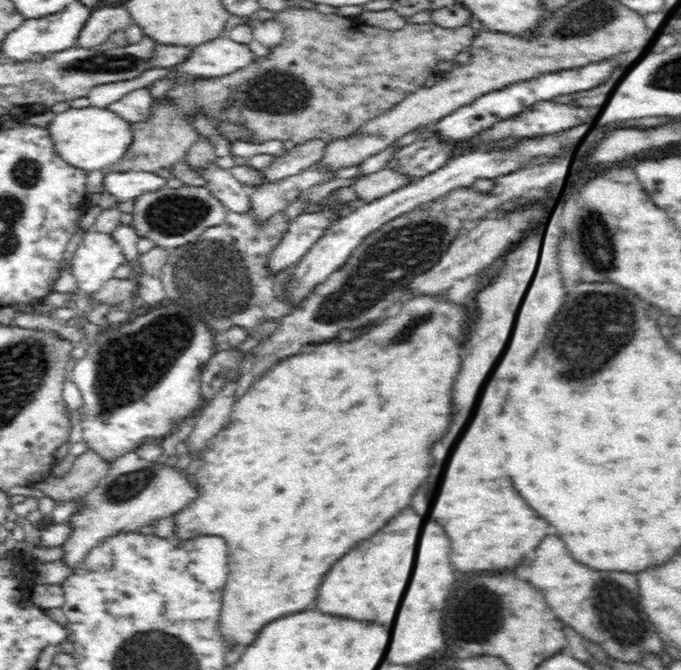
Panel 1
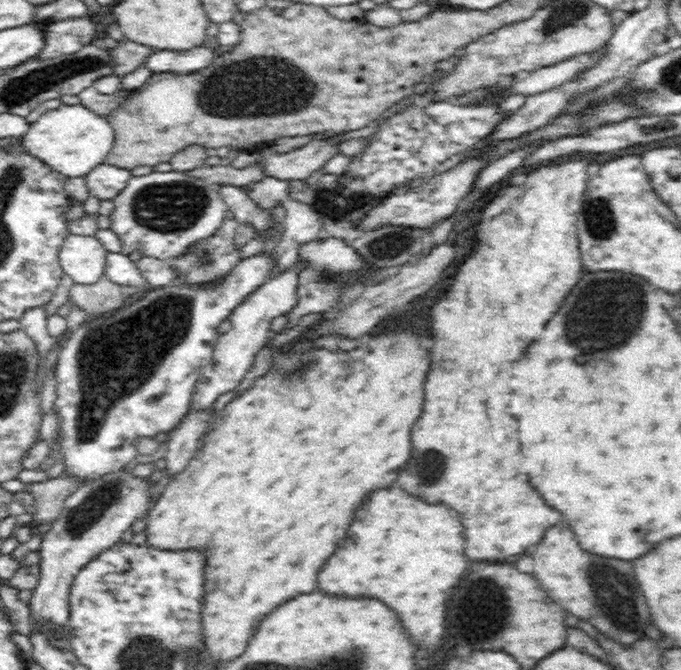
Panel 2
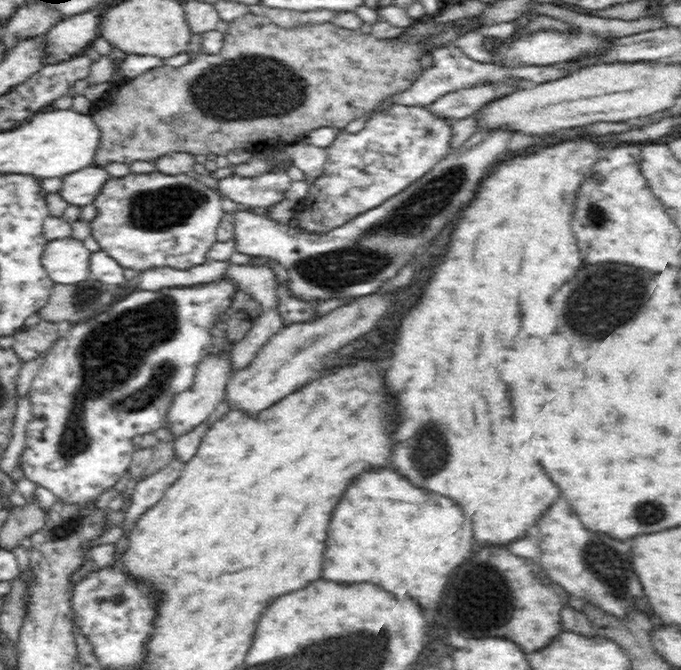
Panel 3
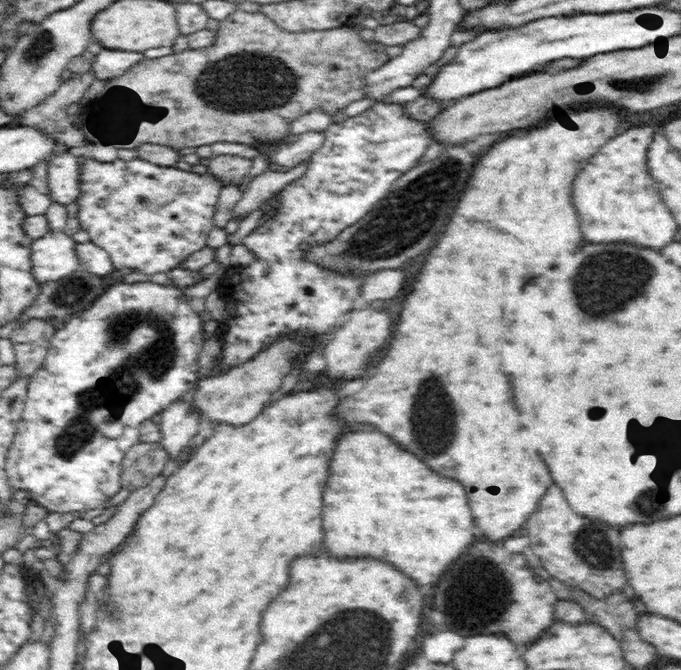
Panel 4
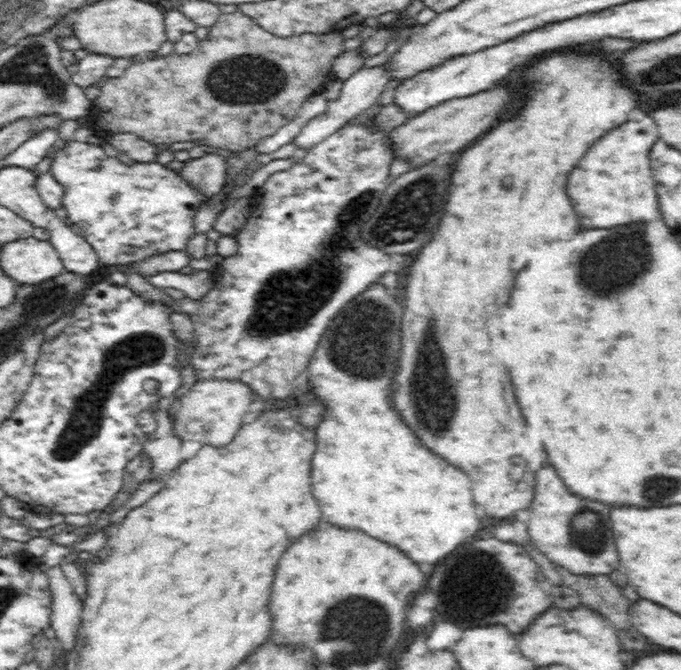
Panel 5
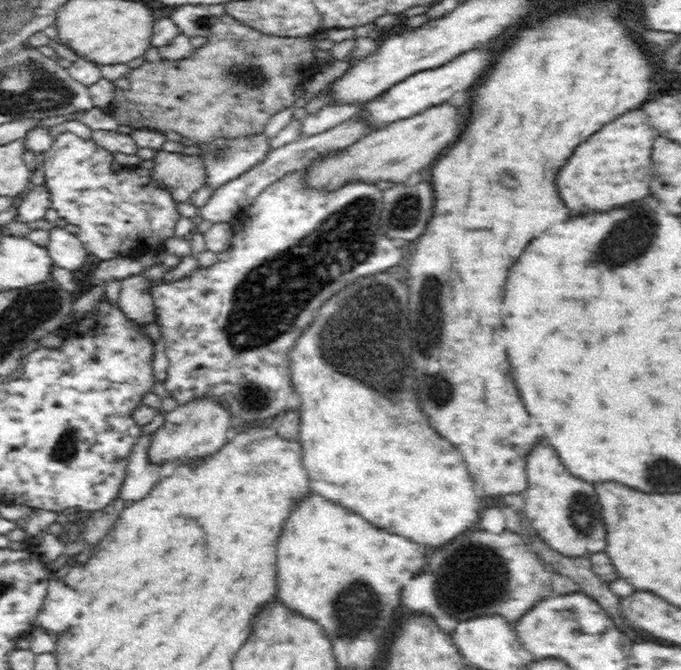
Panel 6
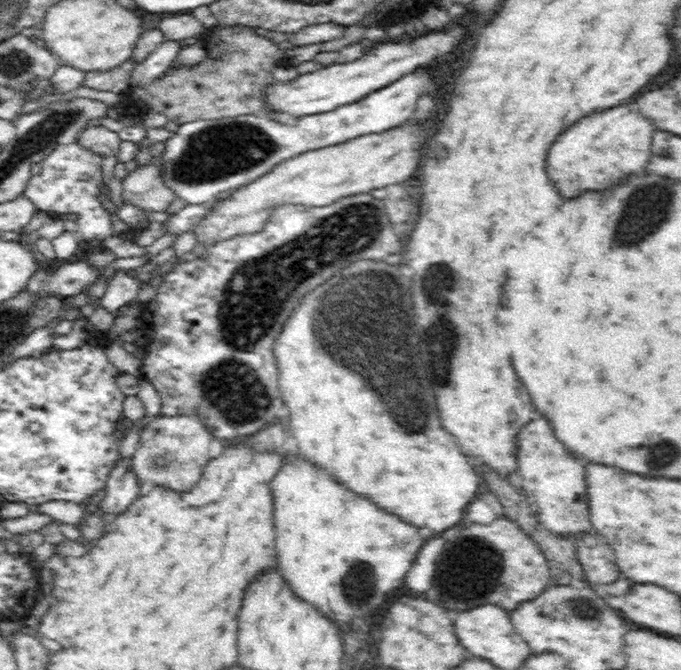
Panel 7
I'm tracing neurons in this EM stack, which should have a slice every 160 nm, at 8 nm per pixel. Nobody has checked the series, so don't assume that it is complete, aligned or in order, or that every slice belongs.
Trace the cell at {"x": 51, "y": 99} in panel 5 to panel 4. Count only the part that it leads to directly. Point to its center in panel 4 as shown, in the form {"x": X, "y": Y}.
{"x": 31, "y": 72}

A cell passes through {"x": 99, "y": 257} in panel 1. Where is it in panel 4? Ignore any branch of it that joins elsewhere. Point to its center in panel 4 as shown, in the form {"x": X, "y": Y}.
{"x": 55, "y": 256}

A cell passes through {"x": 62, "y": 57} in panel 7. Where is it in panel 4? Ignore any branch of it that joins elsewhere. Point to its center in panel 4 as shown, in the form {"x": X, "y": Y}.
{"x": 134, "y": 24}

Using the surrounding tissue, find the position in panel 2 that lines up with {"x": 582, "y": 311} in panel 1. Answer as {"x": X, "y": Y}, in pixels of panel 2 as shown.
{"x": 589, "y": 315}

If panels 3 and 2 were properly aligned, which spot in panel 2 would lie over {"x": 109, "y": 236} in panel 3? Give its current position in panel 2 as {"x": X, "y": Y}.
{"x": 112, "y": 232}

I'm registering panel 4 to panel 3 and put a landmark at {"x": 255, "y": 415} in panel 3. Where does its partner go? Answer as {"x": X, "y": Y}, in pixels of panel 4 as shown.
{"x": 258, "y": 411}

